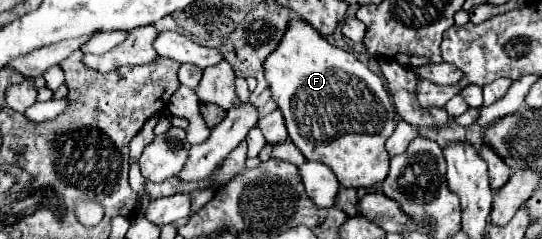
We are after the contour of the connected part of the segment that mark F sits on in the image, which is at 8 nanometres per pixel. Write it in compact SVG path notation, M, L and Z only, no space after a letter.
M301 20L289 24L281 44L265 60L265 78L271 86L273 100L283 112L289 138L307 160L327 164L335 172L341 186L369 188L385 180L391 160L385 150L385 140L395 130L395 110L389 92L377 74L361 64L353 54L331 46L311 24Z

